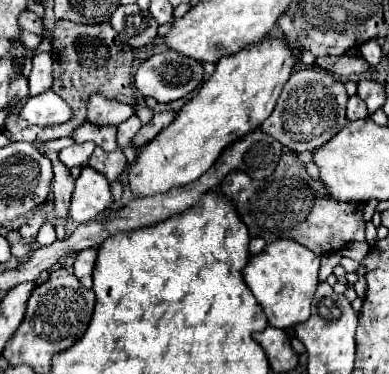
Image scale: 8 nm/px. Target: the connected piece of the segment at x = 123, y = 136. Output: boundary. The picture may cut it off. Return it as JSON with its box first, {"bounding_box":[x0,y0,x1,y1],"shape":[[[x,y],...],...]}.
{"bounding_box":[117,116,141,150],"shape":[[[131,116],[117,126],[117,146],[119,146],[119,150],[131,148],[131,140],[139,132],[139,128],[141,128],[141,122],[139,122],[137,116]]]}

